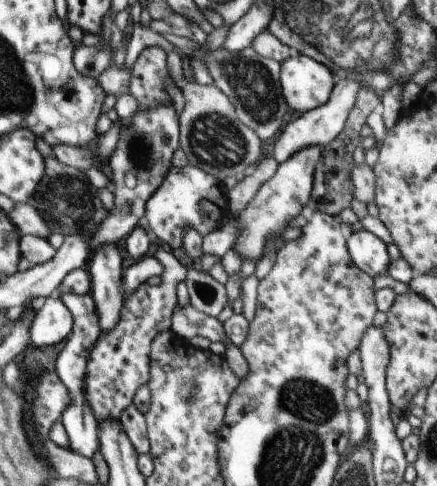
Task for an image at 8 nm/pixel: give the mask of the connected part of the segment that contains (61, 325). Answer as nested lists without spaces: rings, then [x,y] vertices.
[[[56,295],[46,297],[44,304],[36,311],[36,316],[34,316],[32,326],[30,326],[31,345],[44,350],[45,347],[50,347],[52,344],[62,342],[62,340],[67,338],[71,333],[72,329],[73,318],[68,307],[62,302],[62,299],[58,298]]]

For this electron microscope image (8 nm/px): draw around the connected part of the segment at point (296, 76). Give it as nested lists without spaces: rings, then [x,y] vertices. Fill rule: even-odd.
[[[298,54],[281,64],[282,95],[299,112],[324,106],[330,100],[334,84],[331,70],[309,56]]]

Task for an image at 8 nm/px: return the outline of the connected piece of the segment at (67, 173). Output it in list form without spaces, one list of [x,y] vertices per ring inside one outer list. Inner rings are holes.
[[[53,155],[46,157],[44,176],[30,204],[46,220],[46,224],[50,226],[50,234],[62,234],[64,237],[95,233],[109,214],[98,197],[98,188],[90,184],[86,174],[60,162]]]

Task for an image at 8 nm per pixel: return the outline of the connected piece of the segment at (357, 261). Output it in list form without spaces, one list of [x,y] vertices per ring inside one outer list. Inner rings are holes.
[[[347,231],[346,246],[352,262],[372,278],[388,276],[390,262],[387,244],[370,231]]]

